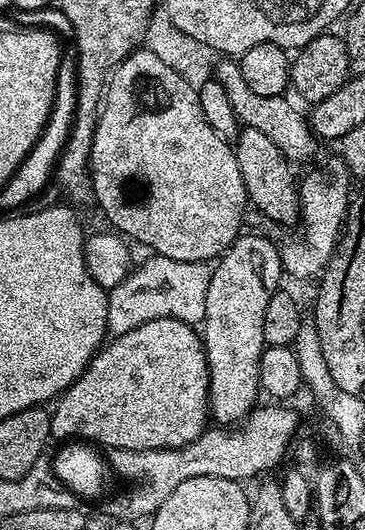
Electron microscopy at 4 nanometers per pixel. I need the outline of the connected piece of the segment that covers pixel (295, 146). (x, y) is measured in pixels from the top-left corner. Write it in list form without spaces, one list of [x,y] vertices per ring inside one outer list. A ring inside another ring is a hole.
[[[221,60],[221,63],[219,61],[216,63],[215,80],[223,84],[223,92],[227,92],[227,100],[230,101],[231,108],[235,108],[235,116],[242,127],[250,126],[258,132],[264,132],[266,136],[271,136],[271,140],[275,140],[276,146],[283,151],[286,158],[294,163],[301,162],[316,152],[319,139],[309,127],[308,117],[304,113],[300,114],[288,102],[288,97],[259,96],[251,92],[247,80],[243,80],[240,65],[233,60]]]

